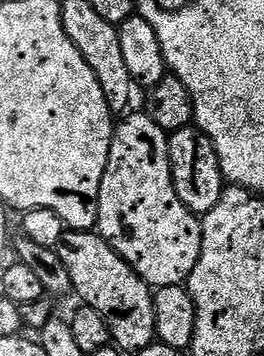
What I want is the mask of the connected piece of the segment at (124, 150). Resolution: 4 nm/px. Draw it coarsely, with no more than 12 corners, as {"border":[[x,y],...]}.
{"border":[[115,127],[96,230],[149,287],[184,286],[201,219],[169,135]]}

